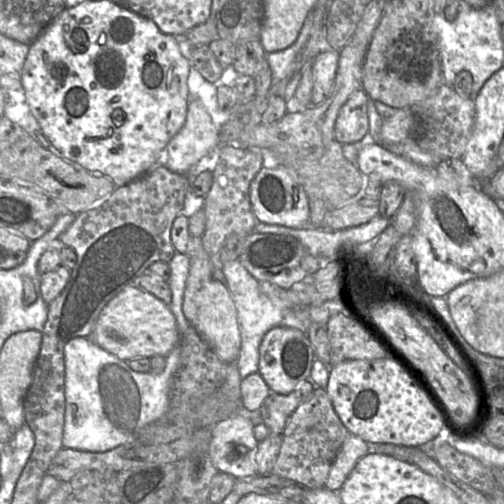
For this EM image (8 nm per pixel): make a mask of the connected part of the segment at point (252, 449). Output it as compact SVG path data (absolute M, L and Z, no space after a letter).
M237 412L215 425L209 453L219 472L235 479L254 476L258 443L247 414Z

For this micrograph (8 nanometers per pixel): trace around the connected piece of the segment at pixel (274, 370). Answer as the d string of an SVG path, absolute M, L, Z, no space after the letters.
M274 327L260 343L258 373L272 393L289 394L302 381L309 379L314 359L313 349L305 333L294 328Z

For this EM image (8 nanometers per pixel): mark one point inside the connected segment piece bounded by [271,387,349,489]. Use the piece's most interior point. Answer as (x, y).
(313, 434)

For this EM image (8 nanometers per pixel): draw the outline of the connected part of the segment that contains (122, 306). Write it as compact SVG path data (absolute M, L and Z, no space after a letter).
M136 286L125 287L107 303L95 323L90 339L102 349L127 362L135 358L151 358L155 355L166 357L180 344L180 334L170 306Z

